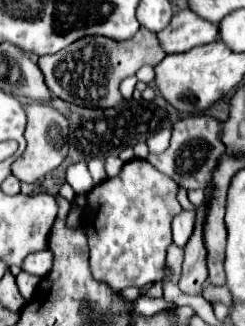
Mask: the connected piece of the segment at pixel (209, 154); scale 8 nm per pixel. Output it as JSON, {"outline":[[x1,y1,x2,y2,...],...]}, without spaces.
{"outline":[[193,115,177,121,173,125,173,137,171,145,163,153,149,153,147,161,155,165,161,173,169,175,179,187,191,191,191,189,207,189,211,185,213,169,217,167,219,159,225,155,225,145,219,137,221,123,215,117,209,115]]}

